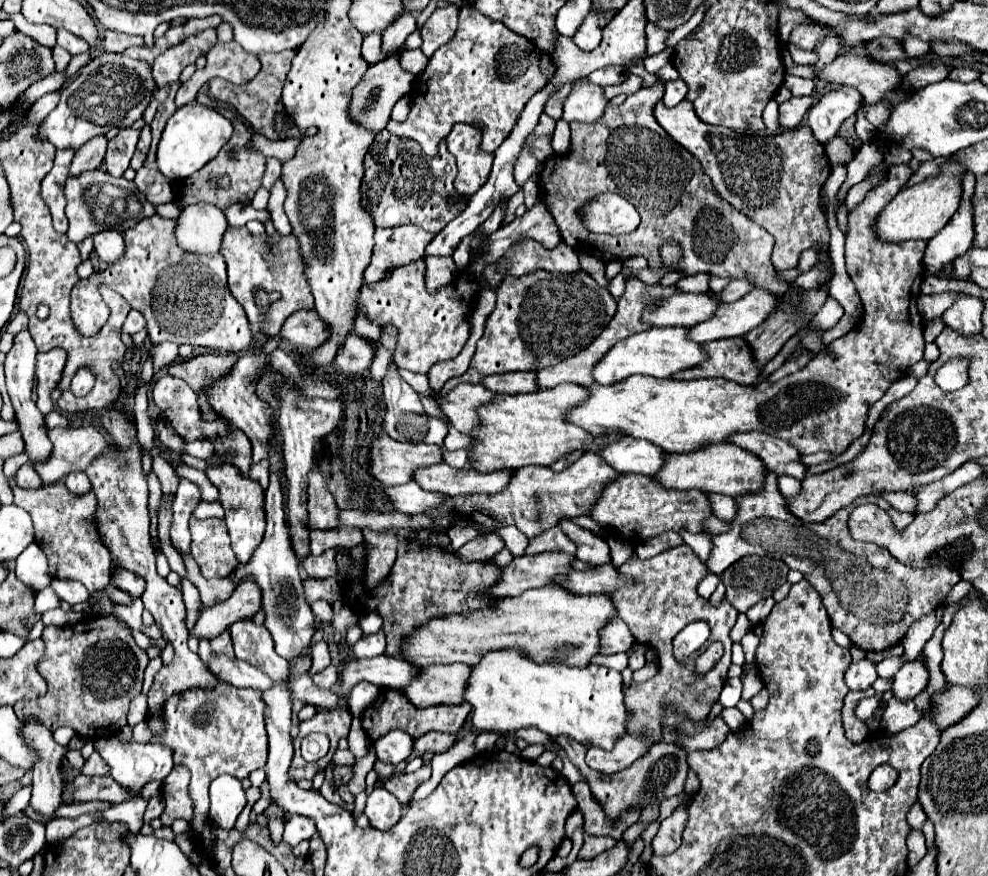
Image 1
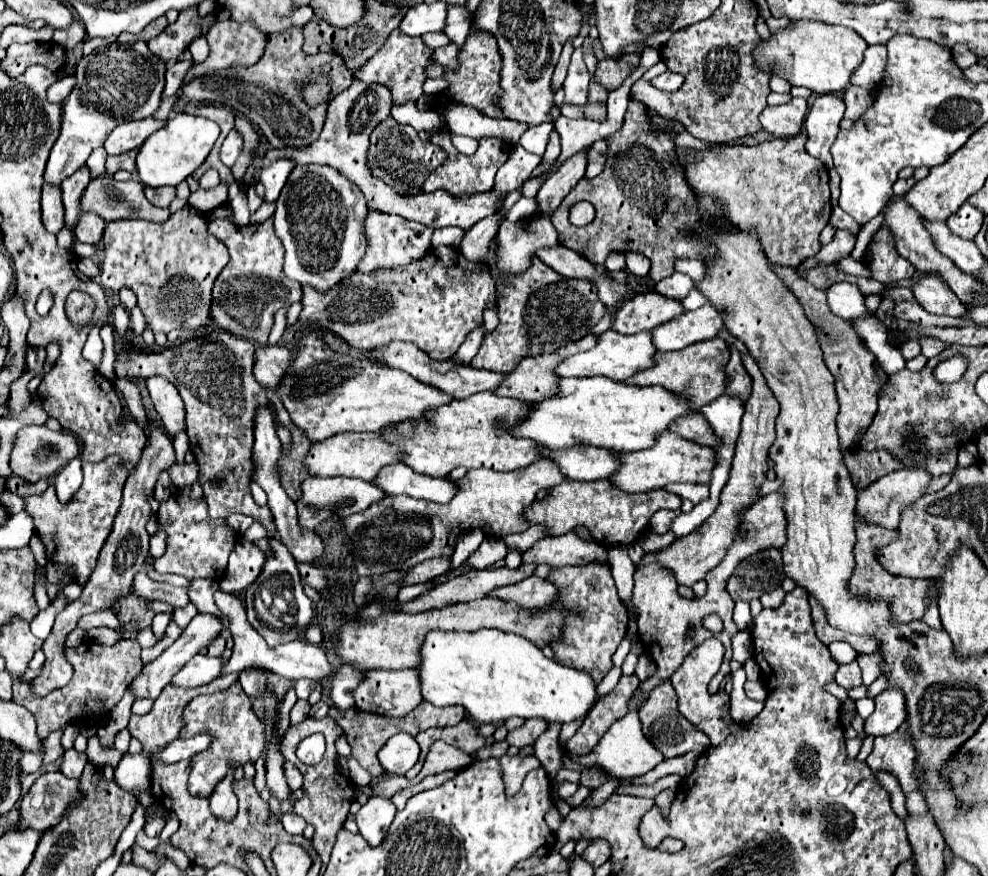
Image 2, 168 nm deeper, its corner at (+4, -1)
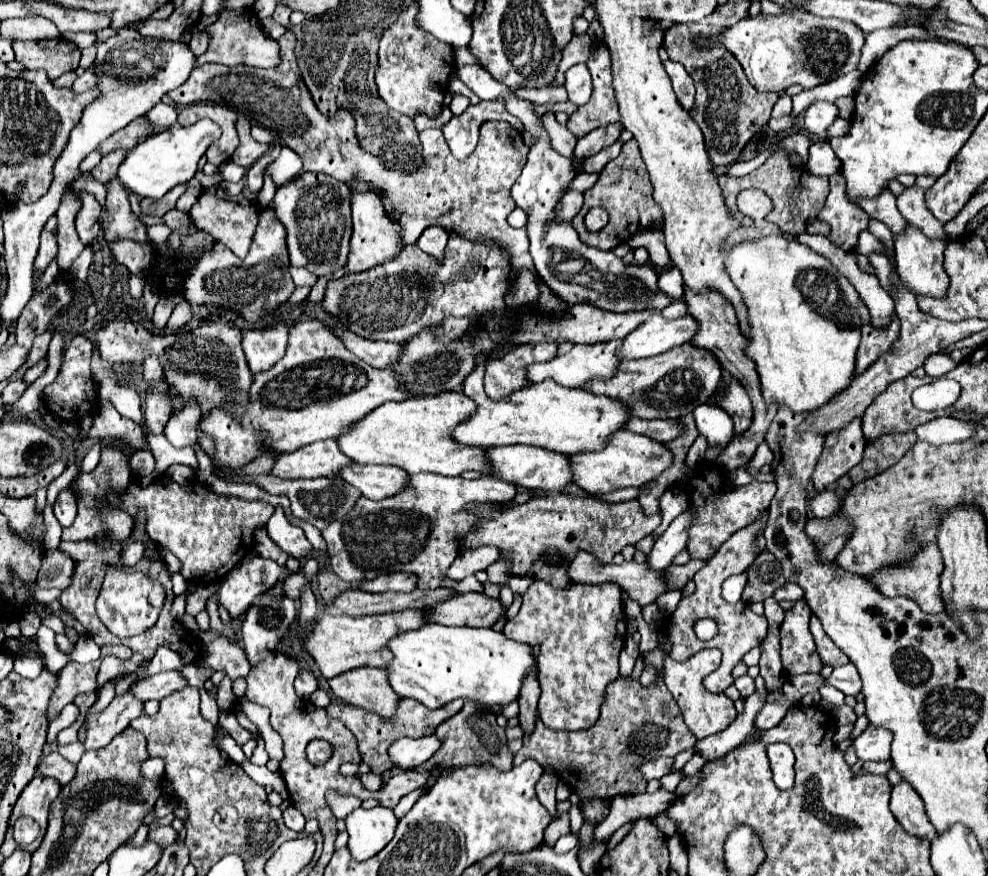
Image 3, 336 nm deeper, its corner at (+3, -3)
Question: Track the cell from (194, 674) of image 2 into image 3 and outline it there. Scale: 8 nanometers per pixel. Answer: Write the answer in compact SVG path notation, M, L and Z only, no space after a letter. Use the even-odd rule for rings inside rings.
M162 672L144 680L134 680L130 692L136 698L142 698L142 702L148 702L148 700L162 700L184 686L186 680L180 676L180 672Z

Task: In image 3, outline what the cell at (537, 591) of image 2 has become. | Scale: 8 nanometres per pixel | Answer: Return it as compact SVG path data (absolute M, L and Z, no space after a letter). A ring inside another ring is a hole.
M458 594L456 598L448 598L448 602L438 602L436 606L424 608L432 614L436 624L444 626L476 626L488 628L500 616L506 616L500 600L488 598L486 594Z

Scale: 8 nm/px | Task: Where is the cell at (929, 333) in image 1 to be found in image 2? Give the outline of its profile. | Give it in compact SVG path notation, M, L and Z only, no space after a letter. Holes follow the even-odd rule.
M923 336L923 338L919 340L919 344L921 344L921 352L923 352L923 356L927 356L927 358L937 356L937 354L945 348L945 344L943 344L941 340L933 338L933 336Z

